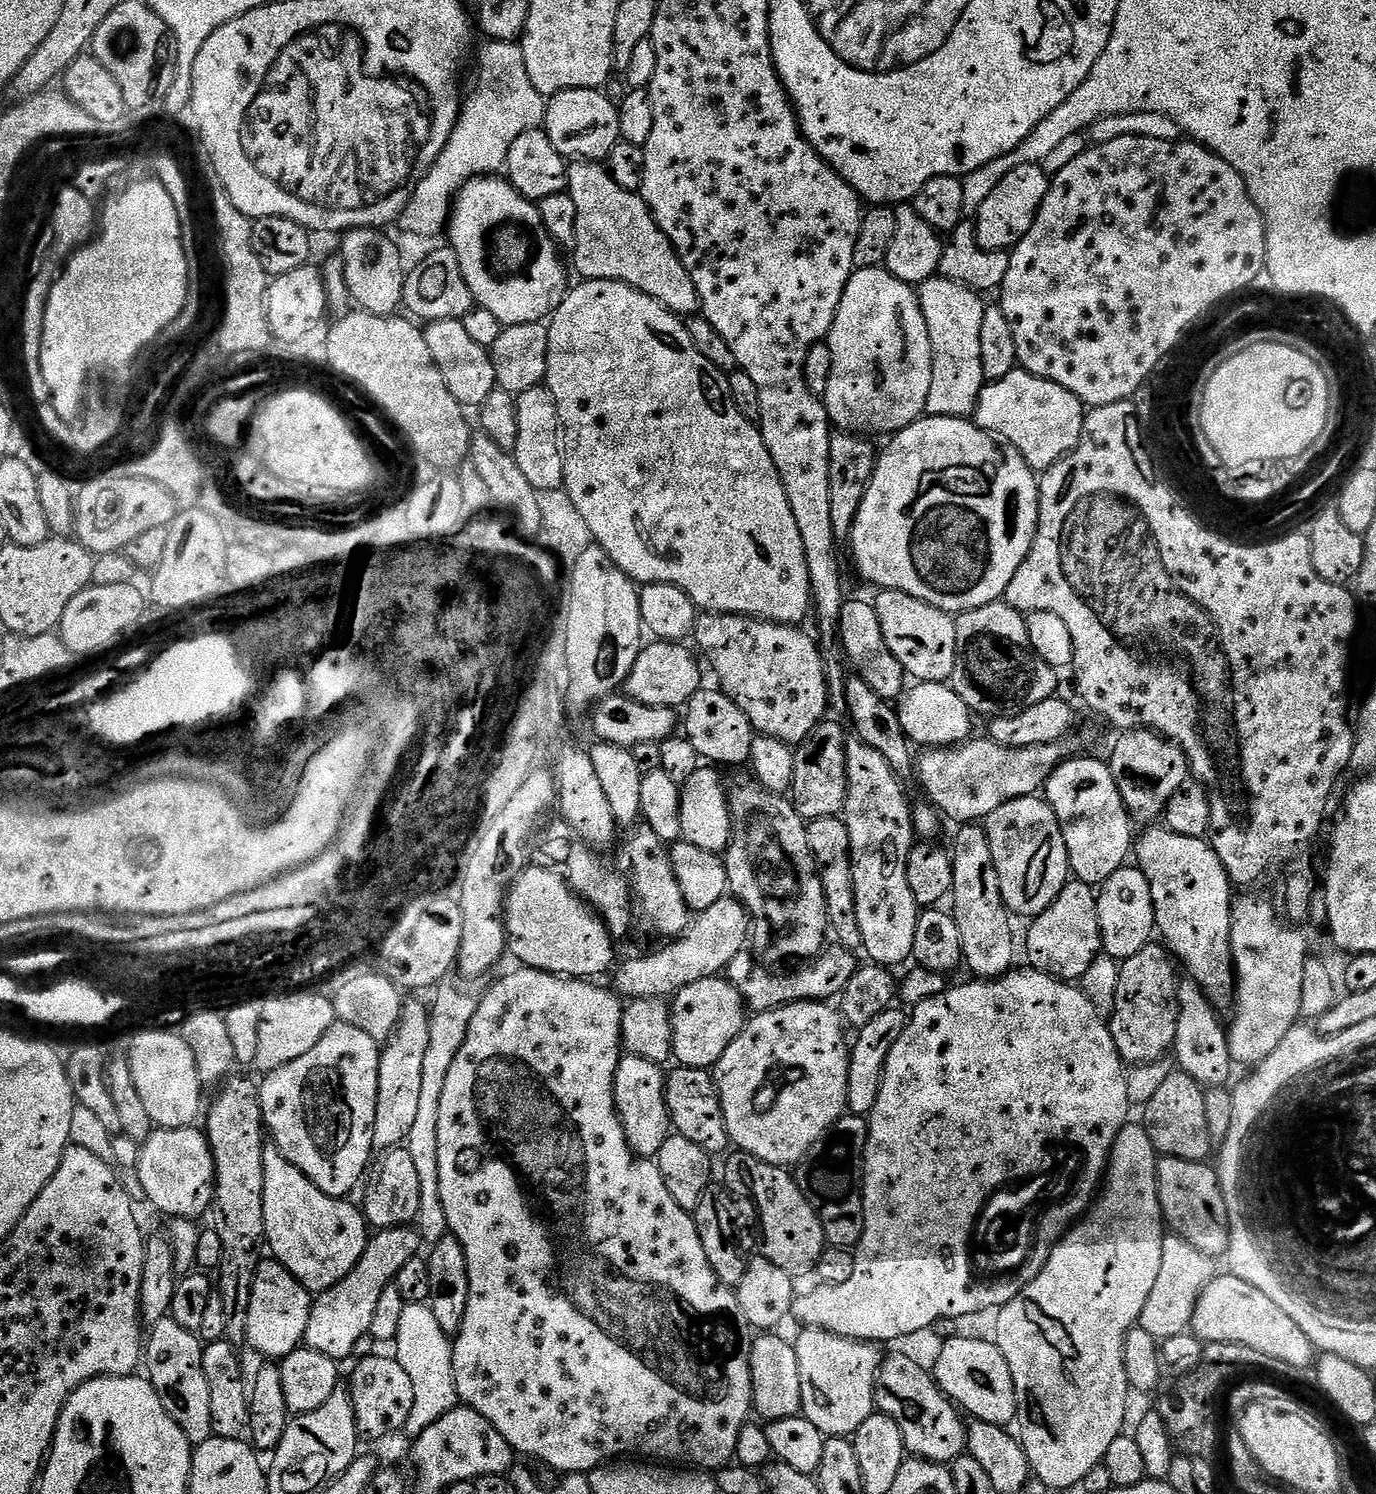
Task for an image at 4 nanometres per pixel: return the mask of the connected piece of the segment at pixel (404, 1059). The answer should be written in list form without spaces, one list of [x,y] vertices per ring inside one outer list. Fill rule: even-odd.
[[[416,998],[409,999],[400,1012],[398,1026],[392,1037],[383,1045],[378,1066],[378,1110],[374,1114],[373,1149],[383,1154],[391,1148],[399,1148],[407,1141],[413,1123],[417,1120],[418,1098],[421,1097],[422,1062],[425,1061],[426,1048],[430,1041],[429,1009],[420,1005]]]

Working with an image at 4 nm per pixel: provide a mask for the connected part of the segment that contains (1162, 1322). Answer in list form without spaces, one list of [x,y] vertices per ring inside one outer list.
[[[1175,1234],[1165,1237],[1162,1250],[1162,1265],[1158,1272],[1154,1289],[1146,1300],[1140,1315],[1139,1327],[1146,1330],[1156,1341],[1163,1342],[1185,1333],[1190,1327],[1197,1299],[1203,1288],[1208,1286],[1218,1274],[1217,1261],[1202,1254]]]

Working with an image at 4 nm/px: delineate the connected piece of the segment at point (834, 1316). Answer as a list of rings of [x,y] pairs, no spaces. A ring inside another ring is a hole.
[[[1031,966],[1017,967],[1009,970],[996,980],[973,979],[973,984],[950,986],[938,998],[926,998],[926,1002],[915,1005],[908,1016],[906,1030],[902,1030],[902,1038],[894,1042],[894,1050],[890,1050],[890,1058],[886,1058],[884,1077],[878,1090],[878,1102],[874,1102],[874,1110],[867,1116],[868,1141],[864,1147],[864,1233],[854,1249],[854,1275],[842,1286],[820,1284],[813,1292],[797,1295],[792,1301],[792,1316],[804,1328],[820,1328],[824,1332],[833,1332],[836,1336],[845,1336],[851,1340],[900,1340],[903,1336],[912,1336],[915,1332],[924,1332],[931,1324],[939,1320],[956,1320],[959,1316],[972,1316],[975,1312],[988,1312],[1004,1308],[1022,1290],[1027,1282],[1024,1280],[1008,1280],[1008,1284],[992,1284],[992,1288],[976,1288],[972,1280],[968,1280],[968,1260],[964,1260],[964,1240],[968,1240],[968,1228],[972,1228],[972,1216],[976,1216],[976,1208],[980,1208],[980,1200],[1000,1184],[1000,1180],[1012,1180],[1012,1176],[1024,1176],[1024,1172],[1036,1172],[1040,1164],[1044,1164],[1044,1144],[1048,1140],[1060,1140],[1060,1136],[1068,1136],[1068,1140],[1080,1140],[1088,1152],[1092,1152],[1092,1160],[1108,1160],[1112,1152],[1114,1138],[1129,1123],[1128,1108],[1128,1073],[1124,1059],[1118,1054],[1118,1046],[1114,1046],[1112,1030],[1107,1019],[1104,1020],[1101,1009],[1093,997],[1085,994],[1083,987],[1072,982],[1055,980],[1050,974],[1039,972]]]

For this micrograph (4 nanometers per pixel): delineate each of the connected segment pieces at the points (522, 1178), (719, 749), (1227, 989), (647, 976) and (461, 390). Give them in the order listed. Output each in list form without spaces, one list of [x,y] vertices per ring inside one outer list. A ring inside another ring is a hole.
[[[517,967],[517,972],[508,972],[485,996],[470,1019],[469,1030],[465,1041],[446,1077],[443,1087],[442,1102],[439,1103],[438,1119],[438,1176],[441,1187],[442,1207],[446,1210],[446,1222],[451,1235],[456,1236],[465,1251],[468,1277],[470,1278],[470,1298],[466,1298],[466,1314],[462,1318],[462,1326],[454,1337],[452,1357],[454,1358],[454,1382],[456,1395],[461,1405],[470,1407],[512,1447],[513,1453],[525,1452],[544,1464],[549,1464],[559,1474],[587,1474],[600,1465],[615,1461],[617,1458],[647,1458],[652,1462],[671,1462],[676,1466],[691,1466],[696,1470],[719,1470],[733,1463],[738,1446],[738,1434],[744,1424],[749,1423],[753,1415],[752,1379],[750,1378],[750,1354],[754,1330],[750,1322],[746,1322],[746,1314],[742,1314],[742,1306],[738,1306],[735,1291],[724,1284],[714,1274],[710,1261],[706,1259],[706,1250],[702,1250],[702,1238],[698,1238],[698,1226],[693,1213],[682,1210],[678,1202],[674,1202],[670,1190],[666,1190],[666,1182],[660,1173],[655,1159],[641,1158],[632,1151],[626,1142],[626,1134],[622,1130],[620,1116],[616,1112],[614,1102],[614,1074],[618,1070],[618,1062],[622,1055],[622,1016],[624,1004],[621,997],[611,987],[599,988],[599,983],[589,982],[584,978],[565,978],[554,976],[550,972],[539,972],[536,968]]]
[[[701,686],[694,698],[690,698],[682,712],[682,732],[694,745],[694,750],[698,750],[701,761],[721,769],[747,765],[750,746],[754,746],[754,738],[758,734],[750,718],[746,718],[736,703],[716,686]]]
[[[1148,826],[1141,832],[1144,833],[1141,836],[1139,833],[1134,844],[1134,860],[1150,884],[1159,939],[1178,961],[1179,967],[1188,971],[1187,979],[1198,985],[1217,1009],[1231,1009],[1236,995],[1236,969],[1232,967],[1230,942],[1234,885],[1228,879],[1228,871],[1207,839],[1186,838],[1174,834],[1167,826]]]
[[[723,896],[714,902],[714,906],[710,906],[710,910],[695,913],[684,935],[669,939],[665,943],[668,945],[658,949],[653,956],[640,956],[637,960],[626,961],[624,965],[621,963],[614,972],[615,991],[621,997],[632,1000],[655,996],[671,998],[690,986],[690,982],[702,982],[702,978],[720,976],[728,969],[730,962],[734,962],[734,954],[745,951],[749,940],[748,911],[735,896]]]
[[[434,320],[423,331],[426,344],[430,348],[430,355],[433,362],[437,364],[438,370],[441,371],[446,386],[450,388],[450,393],[454,394],[456,401],[464,405],[465,409],[479,409],[480,405],[486,402],[486,398],[490,398],[490,394],[497,391],[491,351],[482,346],[478,346],[478,342],[474,342],[470,338],[470,333],[466,331],[463,320]]]

